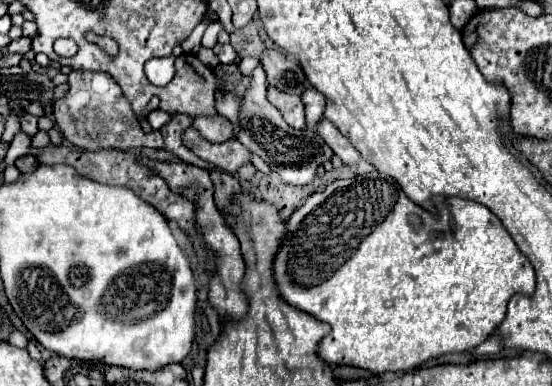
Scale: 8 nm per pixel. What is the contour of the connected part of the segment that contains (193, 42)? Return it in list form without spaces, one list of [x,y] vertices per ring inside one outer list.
[[[204,18],[204,20],[194,28],[194,32],[180,44],[186,54],[196,54],[196,52],[200,50],[200,40],[202,40],[202,34],[204,34],[206,26],[208,26],[208,20]]]

